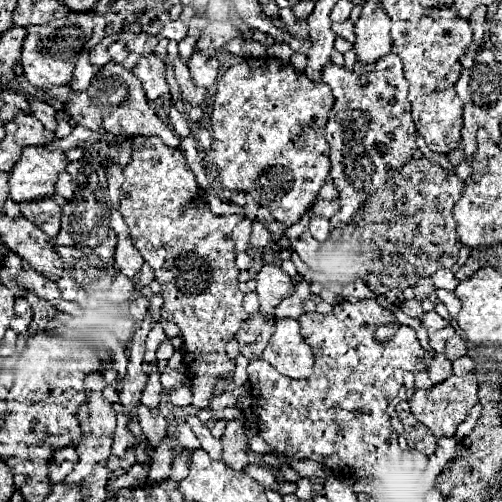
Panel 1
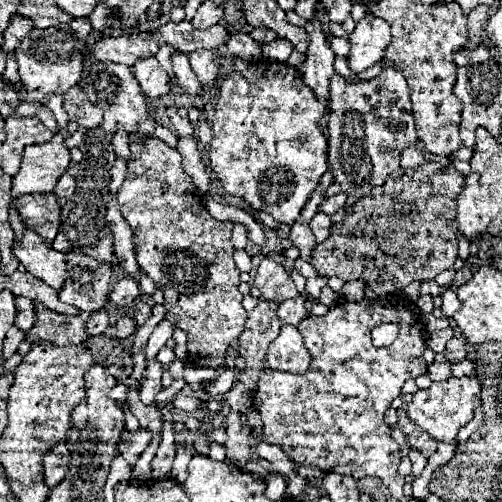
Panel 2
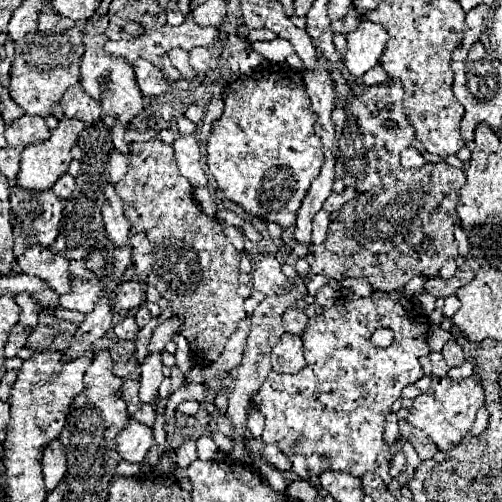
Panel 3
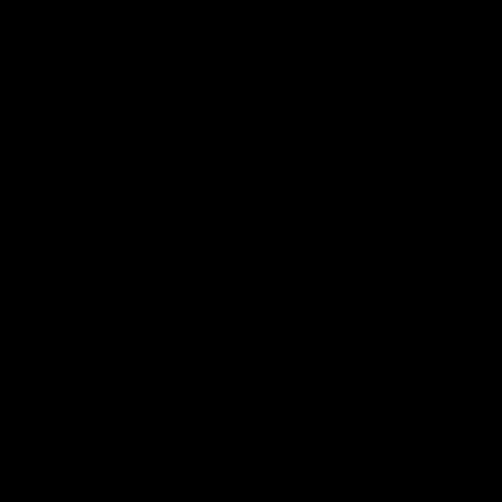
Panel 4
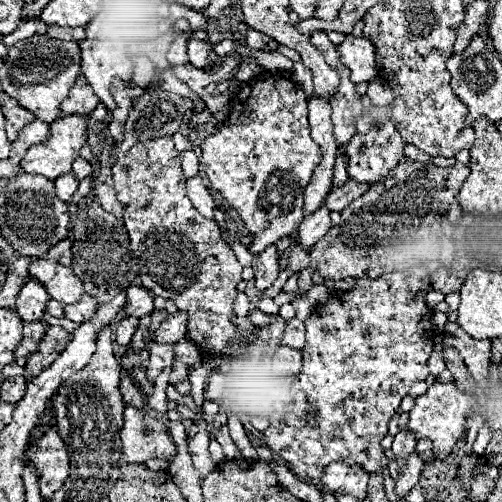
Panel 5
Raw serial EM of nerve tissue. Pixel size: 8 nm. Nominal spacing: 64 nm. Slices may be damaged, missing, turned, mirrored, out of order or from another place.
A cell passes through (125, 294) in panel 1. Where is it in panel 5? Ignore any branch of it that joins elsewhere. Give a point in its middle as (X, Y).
(140, 303)

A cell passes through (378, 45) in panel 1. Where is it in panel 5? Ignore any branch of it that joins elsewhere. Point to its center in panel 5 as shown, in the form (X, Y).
(357, 54)

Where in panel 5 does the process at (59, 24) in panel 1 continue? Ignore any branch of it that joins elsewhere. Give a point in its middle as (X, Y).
(40, 72)

